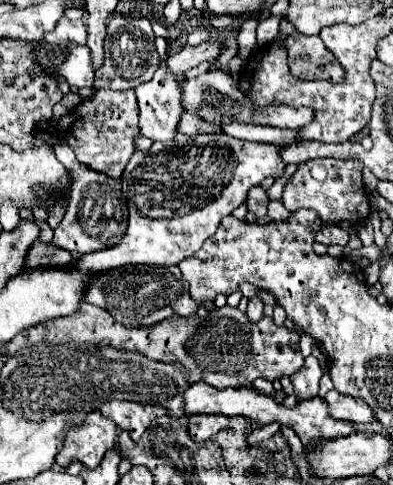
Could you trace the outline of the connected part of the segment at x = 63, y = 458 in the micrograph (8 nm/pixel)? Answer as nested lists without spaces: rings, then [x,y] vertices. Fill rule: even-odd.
[[[98,410],[86,416],[86,422],[78,428],[72,428],[64,440],[64,448],[56,456],[56,466],[66,468],[72,460],[82,462],[88,468],[96,468],[104,452],[114,448],[116,442],[116,424],[108,420]]]

